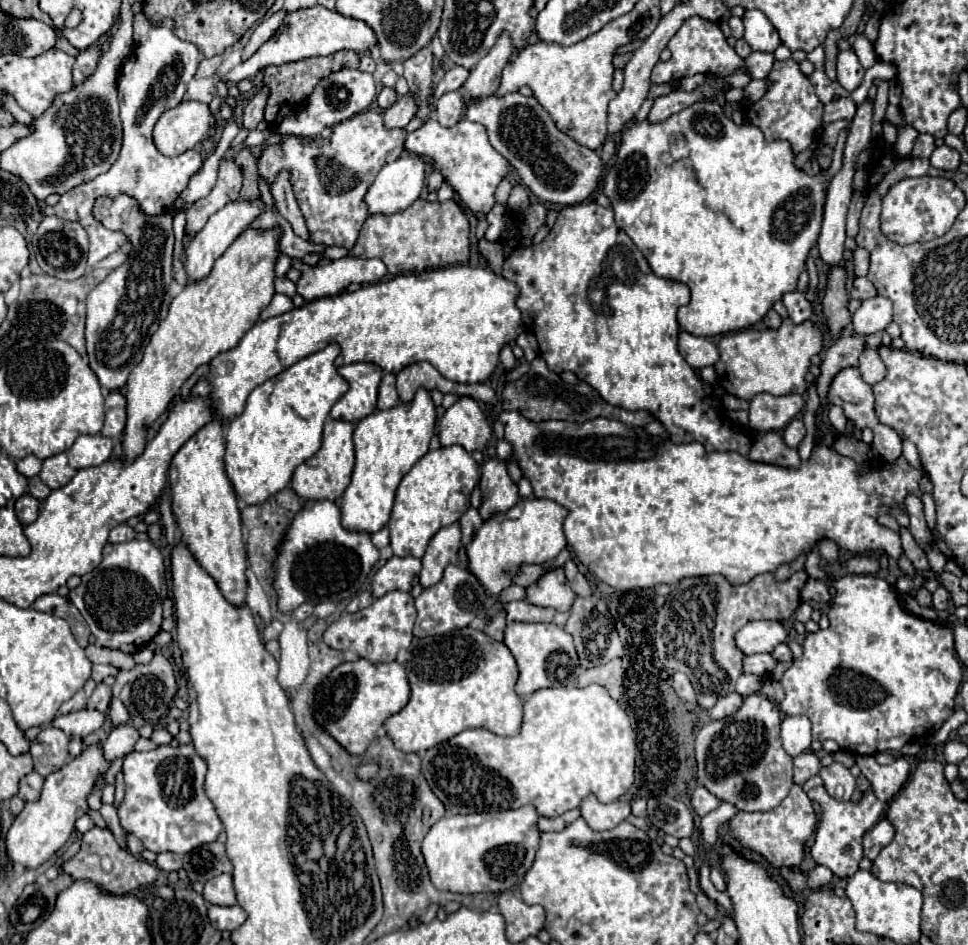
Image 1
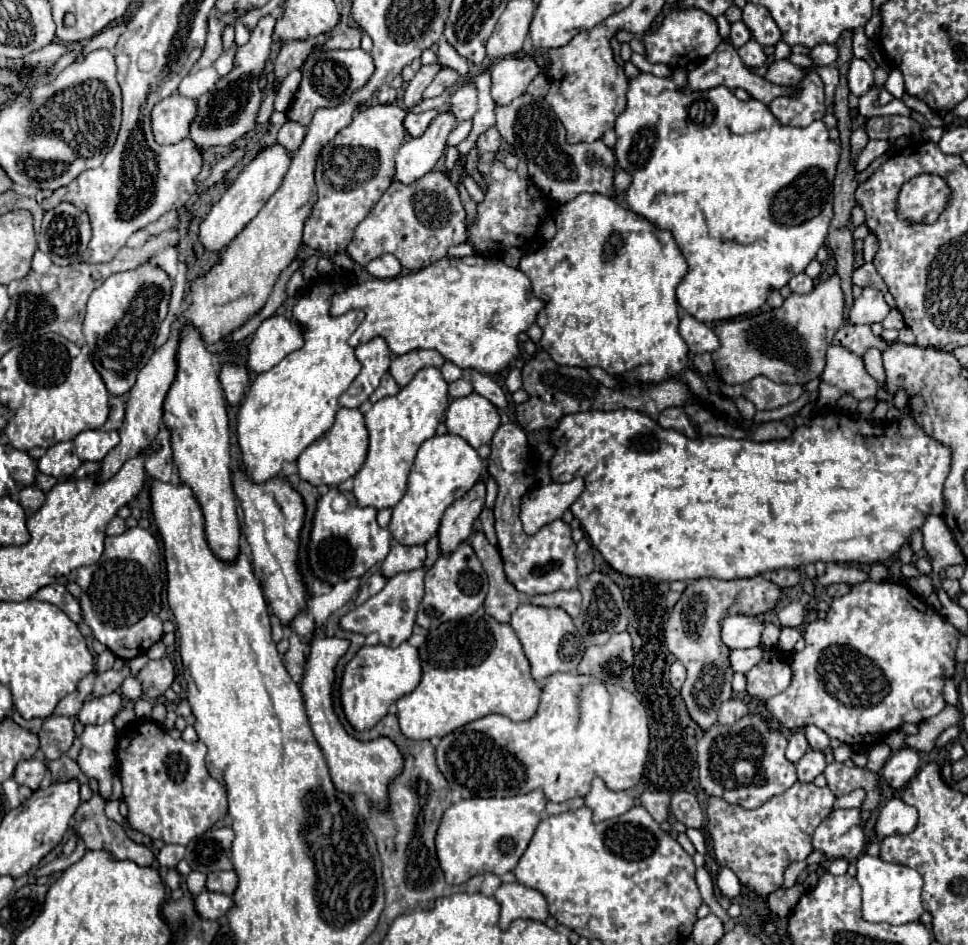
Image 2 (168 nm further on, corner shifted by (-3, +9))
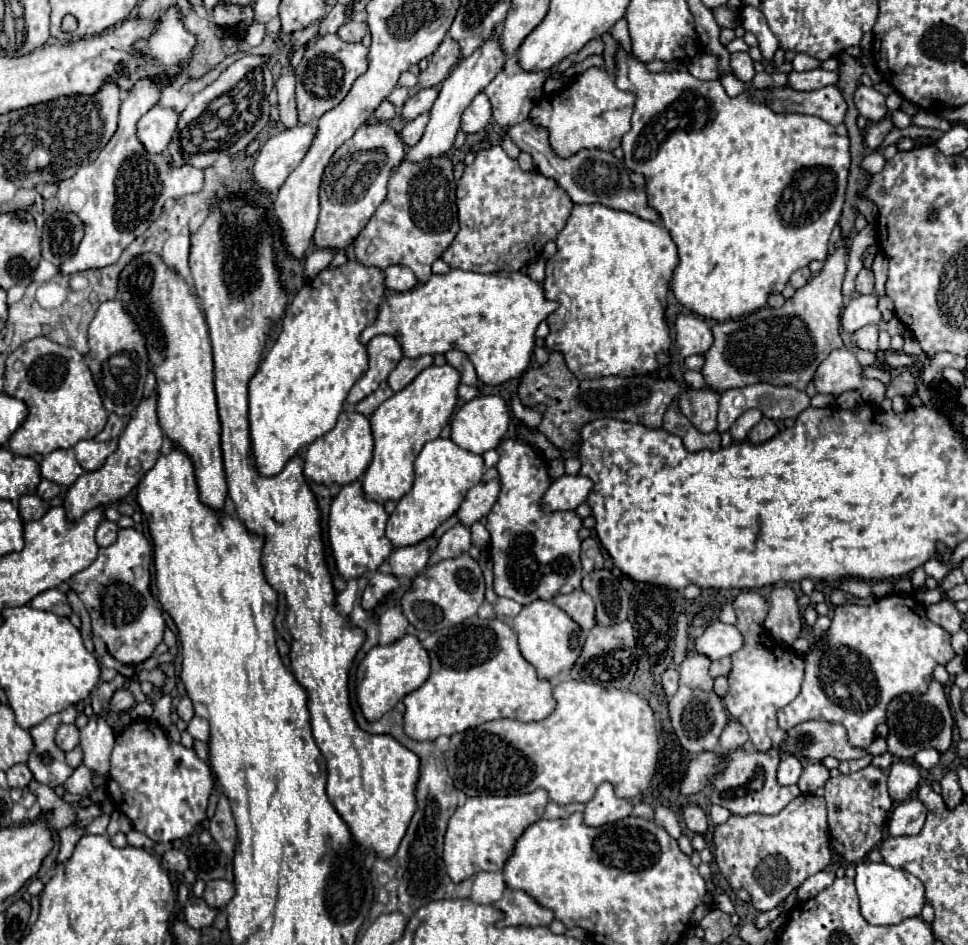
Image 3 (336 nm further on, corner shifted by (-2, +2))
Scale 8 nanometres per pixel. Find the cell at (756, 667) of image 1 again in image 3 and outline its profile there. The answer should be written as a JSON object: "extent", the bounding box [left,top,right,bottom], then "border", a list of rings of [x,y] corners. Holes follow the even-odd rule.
{"extent":[710,657,730,677],"border":[[[728,657],[718,659],[718,661],[712,661],[712,663],[710,663],[710,673],[712,673],[712,677],[726,675],[728,671],[730,671],[730,659],[728,659]]]}

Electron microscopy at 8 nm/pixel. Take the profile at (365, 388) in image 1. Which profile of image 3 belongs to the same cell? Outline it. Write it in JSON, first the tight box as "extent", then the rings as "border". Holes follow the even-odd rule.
{"extent":[346,335,404,405],"border":[[[378,335],[368,343],[368,355],[370,355],[370,367],[364,373],[362,379],[354,383],[354,387],[348,393],[346,403],[356,405],[370,393],[378,389],[382,381],[388,379],[390,371],[398,365],[398,361],[404,357],[404,351],[396,337],[392,335]]]}

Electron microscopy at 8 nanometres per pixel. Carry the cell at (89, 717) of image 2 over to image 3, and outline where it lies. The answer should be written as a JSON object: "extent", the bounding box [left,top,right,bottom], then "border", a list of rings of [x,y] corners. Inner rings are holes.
{"extent":[110,689,136,711],"border":[[[118,689],[116,693],[114,693],[114,697],[112,697],[112,701],[110,701],[110,711],[128,711],[128,709],[132,709],[136,705],[136,699],[134,699],[134,695],[130,693],[130,689]]]}

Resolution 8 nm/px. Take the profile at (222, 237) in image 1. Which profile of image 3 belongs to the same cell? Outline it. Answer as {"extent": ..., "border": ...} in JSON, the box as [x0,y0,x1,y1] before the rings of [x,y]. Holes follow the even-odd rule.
{"extent":[254,123,316,193],"border":[[[298,123],[292,129],[270,137],[258,153],[254,165],[254,181],[260,189],[274,193],[286,181],[286,177],[296,169],[296,165],[308,153],[312,139],[316,137],[316,125]]]}

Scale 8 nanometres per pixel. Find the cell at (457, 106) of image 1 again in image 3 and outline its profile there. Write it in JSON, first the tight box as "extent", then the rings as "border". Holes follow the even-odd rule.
{"extent":[462,93,492,135],"border":[[[478,93],[462,115],[462,131],[468,135],[480,133],[488,127],[490,119],[492,119],[492,105],[484,93]]]}

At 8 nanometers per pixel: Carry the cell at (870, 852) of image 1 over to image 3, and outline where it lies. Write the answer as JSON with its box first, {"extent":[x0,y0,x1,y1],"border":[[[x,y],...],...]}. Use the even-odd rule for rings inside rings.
{"extent":[888,799,928,837],"border":[[[910,799],[900,803],[888,821],[888,833],[892,837],[900,837],[900,835],[916,835],[920,833],[920,827],[924,825],[928,815],[928,809],[924,807],[924,803],[920,799]]]}

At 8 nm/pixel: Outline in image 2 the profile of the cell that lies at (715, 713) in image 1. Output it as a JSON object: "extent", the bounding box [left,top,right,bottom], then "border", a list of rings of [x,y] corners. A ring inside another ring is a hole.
{"extent":[719,698,749,724],"border":[[[729,698],[721,704],[721,710],[719,710],[719,722],[721,724],[733,724],[735,720],[739,720],[741,716],[745,716],[749,712],[749,706],[743,698]]]}

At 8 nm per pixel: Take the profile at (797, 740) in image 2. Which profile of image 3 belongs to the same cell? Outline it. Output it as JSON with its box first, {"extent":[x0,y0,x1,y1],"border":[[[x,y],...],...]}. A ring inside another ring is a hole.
{"extent":[776,755,802,787],"border":[[[790,755],[790,757],[784,757],[776,769],[776,779],[778,779],[778,785],[782,787],[788,787],[788,785],[796,785],[798,779],[800,779],[800,773],[802,773],[802,765],[800,761]]]}

